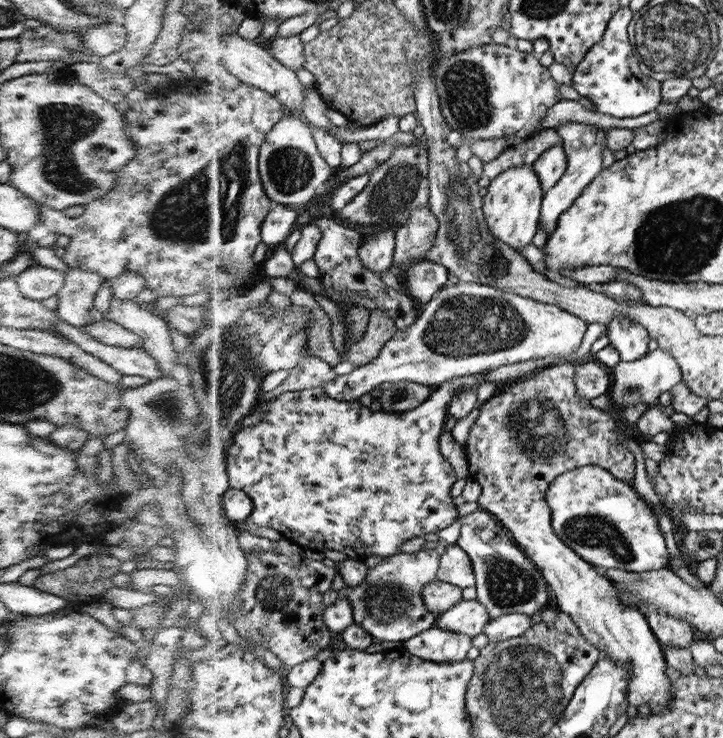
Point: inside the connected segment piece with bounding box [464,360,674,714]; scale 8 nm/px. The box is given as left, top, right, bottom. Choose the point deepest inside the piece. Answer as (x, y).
(533, 431)

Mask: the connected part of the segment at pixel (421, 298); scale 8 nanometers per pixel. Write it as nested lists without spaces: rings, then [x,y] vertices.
[[[422,261],[406,270],[402,283],[408,288],[406,294],[418,303],[418,307],[423,308],[450,284],[450,273],[447,266]]]

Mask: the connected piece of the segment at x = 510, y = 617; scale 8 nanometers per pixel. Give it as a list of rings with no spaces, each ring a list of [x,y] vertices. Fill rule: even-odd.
[[[512,613],[489,619],[484,628],[484,633],[489,642],[502,642],[522,636],[533,625],[531,615]]]

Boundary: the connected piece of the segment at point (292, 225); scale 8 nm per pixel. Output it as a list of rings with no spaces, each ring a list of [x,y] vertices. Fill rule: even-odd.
[[[276,203],[263,226],[264,240],[268,244],[286,242],[298,226],[299,211],[290,210],[288,205]]]

